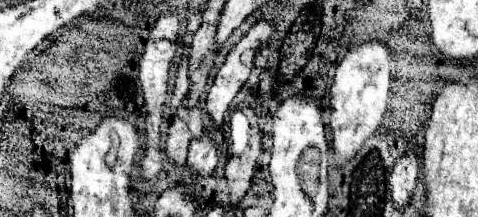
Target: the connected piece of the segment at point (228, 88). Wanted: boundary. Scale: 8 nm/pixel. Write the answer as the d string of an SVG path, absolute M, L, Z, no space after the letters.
M258 20L258 22L246 32L246 36L242 36L242 38L238 40L238 44L234 44L234 46L230 48L230 52L228 52L224 64L220 66L220 70L218 70L218 74L216 74L216 80L214 80L212 88L210 88L210 92L208 92L208 98L206 98L206 110L208 110L210 116L214 118L216 128L224 122L224 116L226 116L226 112L228 112L228 108L230 108L234 96L236 96L236 92L238 92L238 90L244 86L244 82L248 80L250 70L252 70L252 66L254 66L254 54L258 52L258 46L264 44L264 42L268 42L274 34L276 34L276 20Z

